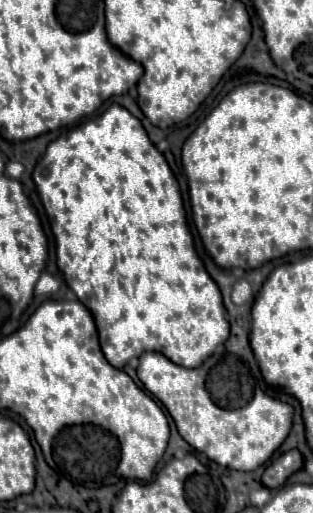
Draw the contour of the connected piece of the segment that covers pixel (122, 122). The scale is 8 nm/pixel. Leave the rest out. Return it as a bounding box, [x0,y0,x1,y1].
[33,104,231,368]

